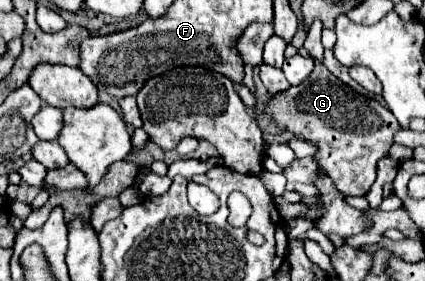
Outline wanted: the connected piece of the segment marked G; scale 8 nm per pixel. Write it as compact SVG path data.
M323 63L315 65L305 83L273 95L267 113L281 127L319 145L319 153L315 155L317 165L333 179L335 187L343 195L369 193L375 181L377 161L389 153L393 135L401 129L387 107L381 107L377 101L365 99L349 89L331 71L327 71Z

